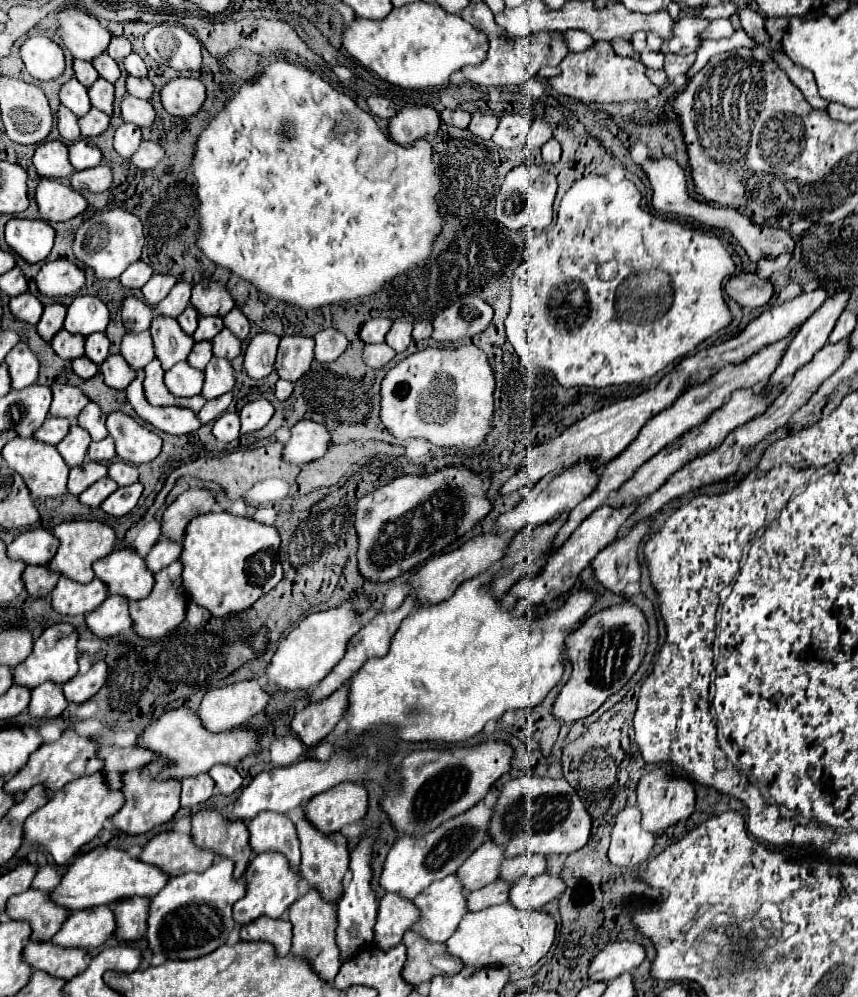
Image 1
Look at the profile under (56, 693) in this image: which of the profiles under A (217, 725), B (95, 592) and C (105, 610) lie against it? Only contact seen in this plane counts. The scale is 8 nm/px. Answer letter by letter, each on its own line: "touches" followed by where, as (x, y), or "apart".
A: apart
B: apart
C: apart

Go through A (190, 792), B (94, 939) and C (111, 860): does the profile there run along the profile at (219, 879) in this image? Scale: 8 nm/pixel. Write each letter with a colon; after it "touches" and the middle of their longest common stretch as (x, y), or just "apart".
A: apart
B: apart
C: touches (160, 889)

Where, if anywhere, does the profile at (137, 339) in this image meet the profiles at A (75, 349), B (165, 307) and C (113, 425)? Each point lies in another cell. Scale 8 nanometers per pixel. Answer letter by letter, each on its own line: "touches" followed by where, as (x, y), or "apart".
A: apart
B: apart
C: apart

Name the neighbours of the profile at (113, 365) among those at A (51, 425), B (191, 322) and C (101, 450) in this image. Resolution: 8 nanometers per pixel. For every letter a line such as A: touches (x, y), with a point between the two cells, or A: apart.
A: apart
B: apart
C: apart

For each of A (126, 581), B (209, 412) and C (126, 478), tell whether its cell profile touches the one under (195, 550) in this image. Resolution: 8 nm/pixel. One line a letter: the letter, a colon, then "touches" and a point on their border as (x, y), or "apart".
A: apart
B: apart
C: apart

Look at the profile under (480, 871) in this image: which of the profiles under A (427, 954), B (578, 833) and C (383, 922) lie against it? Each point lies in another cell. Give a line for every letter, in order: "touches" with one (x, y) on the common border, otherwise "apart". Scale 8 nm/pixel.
A: apart
B: touches (499, 844)
C: apart

